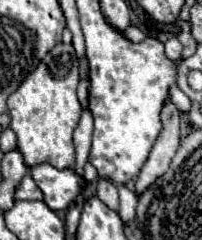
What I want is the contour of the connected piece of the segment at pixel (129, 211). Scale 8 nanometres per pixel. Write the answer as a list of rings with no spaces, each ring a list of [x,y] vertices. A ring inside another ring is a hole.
[[[119,185],[119,217],[123,223],[129,223],[135,217],[137,207],[137,195],[127,185]]]

